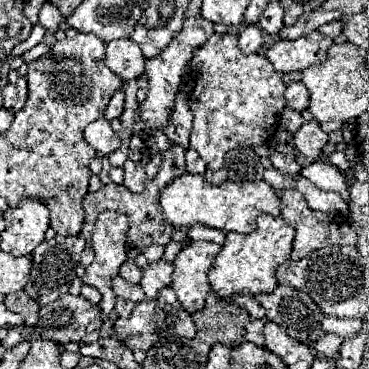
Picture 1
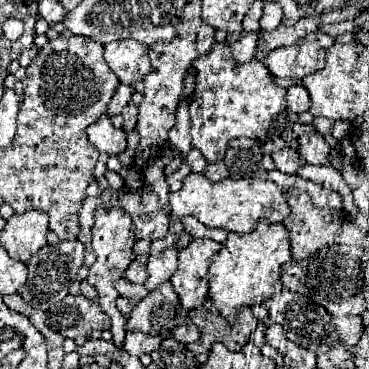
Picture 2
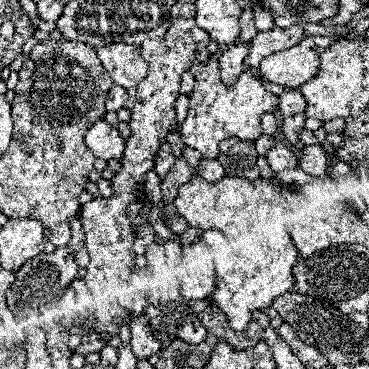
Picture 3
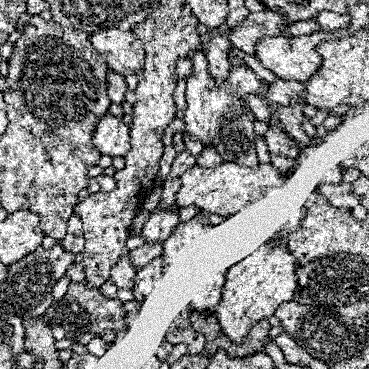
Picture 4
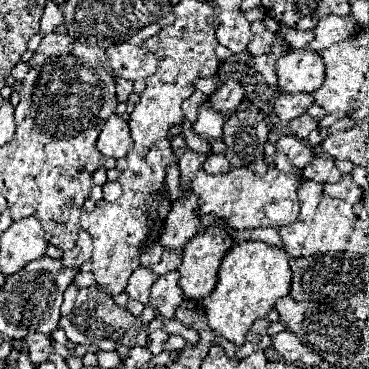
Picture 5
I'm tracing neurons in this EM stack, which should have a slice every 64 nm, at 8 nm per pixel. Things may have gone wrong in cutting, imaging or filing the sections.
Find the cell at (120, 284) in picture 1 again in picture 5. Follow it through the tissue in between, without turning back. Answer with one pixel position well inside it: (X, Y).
(139, 285)

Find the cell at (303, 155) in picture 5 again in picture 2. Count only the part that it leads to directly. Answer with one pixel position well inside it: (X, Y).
(288, 161)

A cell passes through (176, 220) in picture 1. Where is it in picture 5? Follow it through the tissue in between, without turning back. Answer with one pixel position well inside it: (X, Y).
(242, 201)

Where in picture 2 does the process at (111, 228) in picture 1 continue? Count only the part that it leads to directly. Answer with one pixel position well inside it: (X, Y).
(113, 243)

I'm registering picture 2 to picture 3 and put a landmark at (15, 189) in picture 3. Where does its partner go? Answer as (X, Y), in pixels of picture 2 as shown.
(21, 187)

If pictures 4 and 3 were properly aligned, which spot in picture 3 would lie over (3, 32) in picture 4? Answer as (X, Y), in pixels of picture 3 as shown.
(13, 50)

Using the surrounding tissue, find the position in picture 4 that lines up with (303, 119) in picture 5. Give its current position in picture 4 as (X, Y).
(295, 110)

